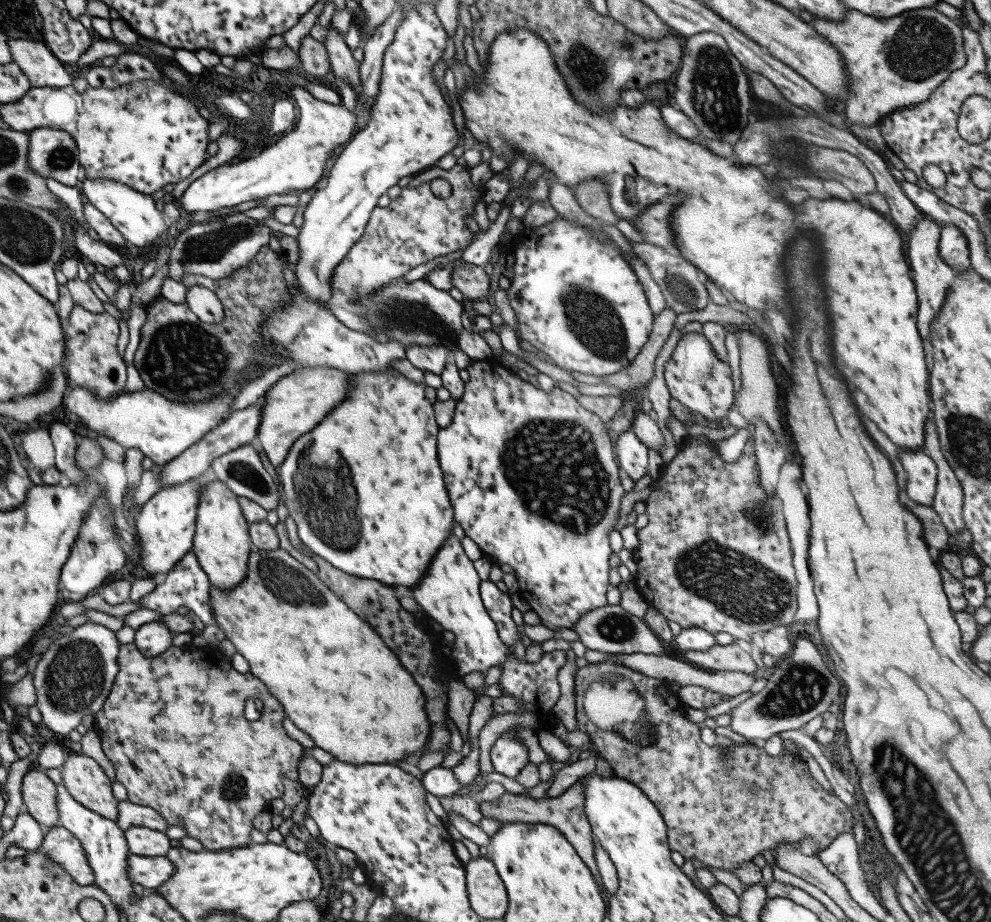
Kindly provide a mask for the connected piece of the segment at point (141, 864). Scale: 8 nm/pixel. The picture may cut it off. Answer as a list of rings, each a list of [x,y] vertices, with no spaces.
[[[129,854],[127,872],[133,884],[141,884],[145,890],[157,890],[175,874],[175,866],[167,860],[167,856],[147,858]]]

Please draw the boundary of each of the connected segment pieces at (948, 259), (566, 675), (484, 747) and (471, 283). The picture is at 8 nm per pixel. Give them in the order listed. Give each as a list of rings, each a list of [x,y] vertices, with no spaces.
[[[955,224],[941,226],[937,252],[941,256],[941,262],[945,262],[955,272],[967,272],[971,266],[967,238],[961,234],[961,228],[957,228]]]
[[[565,652],[565,666],[557,670],[557,686],[559,686],[559,700],[553,706],[555,718],[563,724],[567,732],[577,730],[577,712],[575,712],[575,672],[579,670],[575,664],[575,652]]]
[[[499,714],[499,716],[493,716],[487,720],[487,724],[481,728],[479,732],[479,772],[489,776],[493,774],[493,764],[491,764],[491,758],[489,758],[489,750],[491,746],[495,744],[495,740],[513,724],[521,724],[521,726],[527,726],[527,728],[533,728],[535,724],[535,718],[529,716],[529,714],[523,714],[523,716],[513,716],[513,714]]]
[[[457,264],[451,272],[451,286],[461,292],[469,302],[487,302],[489,296],[489,276],[479,266]]]

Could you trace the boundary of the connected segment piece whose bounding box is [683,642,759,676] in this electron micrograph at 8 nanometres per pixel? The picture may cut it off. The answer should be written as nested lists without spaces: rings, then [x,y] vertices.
[[[715,644],[709,650],[699,650],[699,652],[685,652],[683,654],[685,662],[701,668],[701,670],[727,670],[727,672],[743,672],[747,676],[751,676],[757,670],[757,660],[739,650],[737,644],[727,644],[727,646],[719,646]]]

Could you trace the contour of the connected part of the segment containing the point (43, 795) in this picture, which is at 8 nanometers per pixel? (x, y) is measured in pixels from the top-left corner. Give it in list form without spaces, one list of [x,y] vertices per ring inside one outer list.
[[[29,770],[21,782],[23,810],[29,812],[37,824],[45,830],[61,826],[57,812],[57,784],[53,784],[45,772]]]

